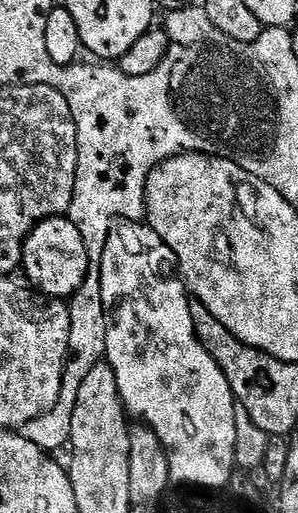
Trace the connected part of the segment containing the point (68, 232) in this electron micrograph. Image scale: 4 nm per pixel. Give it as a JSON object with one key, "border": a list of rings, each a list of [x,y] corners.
{"border":[[[56,216],[46,218],[27,237],[23,245],[21,270],[27,273],[26,281],[38,293],[48,298],[67,300],[84,289],[87,273],[93,270],[93,257],[87,250],[85,236],[78,230],[77,224],[67,216]]]}

